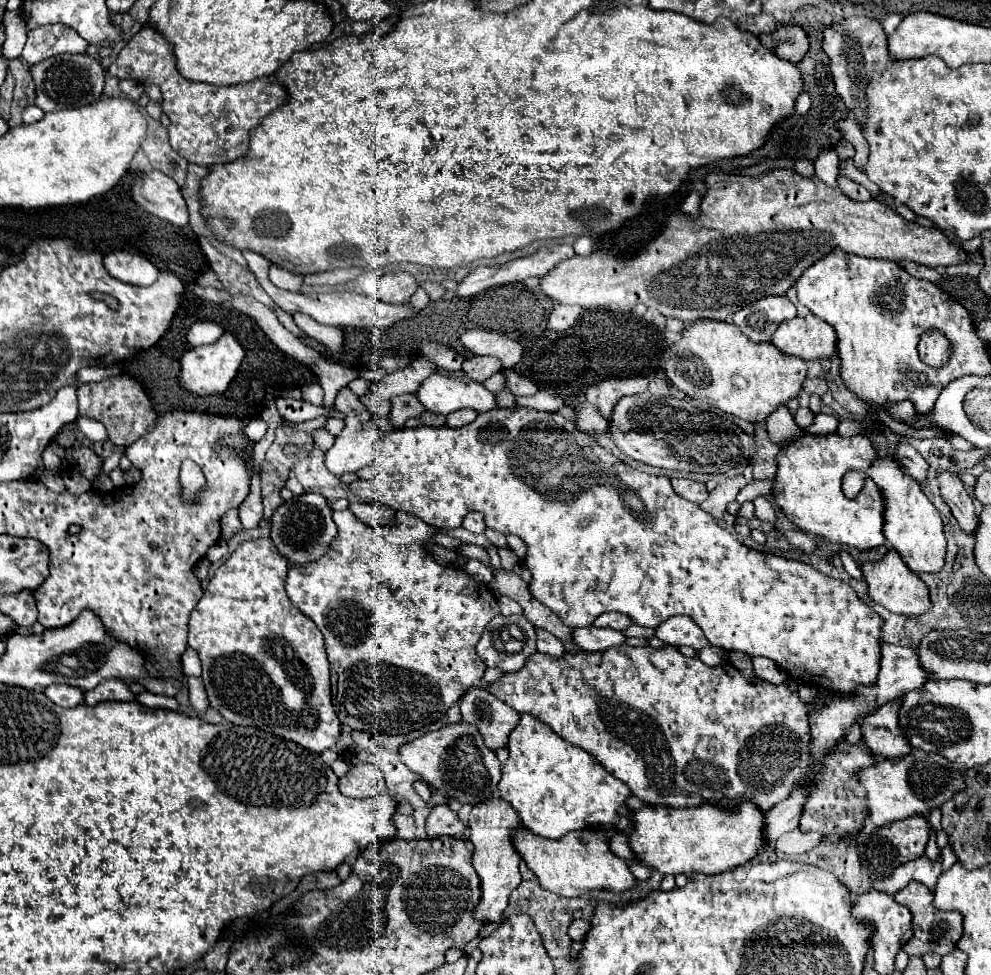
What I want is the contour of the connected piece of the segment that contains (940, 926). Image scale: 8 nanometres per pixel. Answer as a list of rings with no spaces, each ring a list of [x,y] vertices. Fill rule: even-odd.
[[[910,882],[904,890],[900,890],[898,894],[894,894],[894,900],[908,906],[910,912],[912,912],[912,930],[914,930],[914,936],[904,944],[904,952],[908,956],[922,956],[926,952],[936,952],[940,956],[946,956],[948,952],[952,952],[956,948],[956,942],[960,940],[962,936],[962,914],[960,912],[942,912],[942,910],[936,910],[932,900],[934,900],[934,894],[932,890],[928,890],[924,884],[920,882]]]

